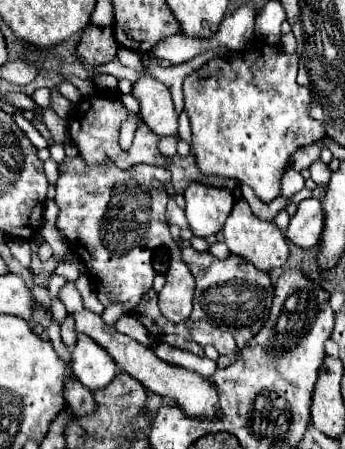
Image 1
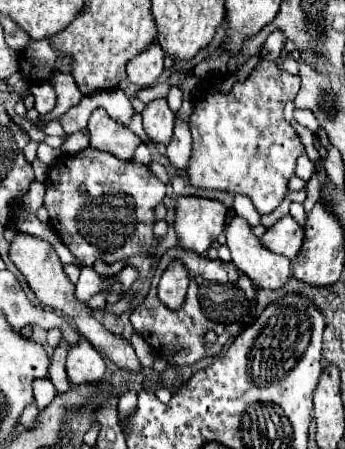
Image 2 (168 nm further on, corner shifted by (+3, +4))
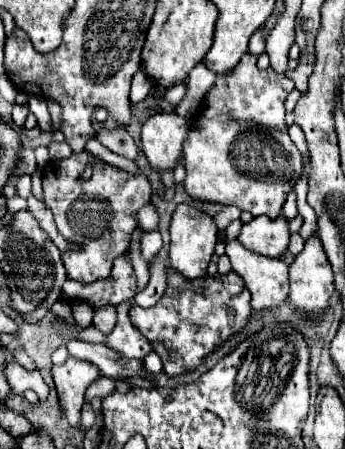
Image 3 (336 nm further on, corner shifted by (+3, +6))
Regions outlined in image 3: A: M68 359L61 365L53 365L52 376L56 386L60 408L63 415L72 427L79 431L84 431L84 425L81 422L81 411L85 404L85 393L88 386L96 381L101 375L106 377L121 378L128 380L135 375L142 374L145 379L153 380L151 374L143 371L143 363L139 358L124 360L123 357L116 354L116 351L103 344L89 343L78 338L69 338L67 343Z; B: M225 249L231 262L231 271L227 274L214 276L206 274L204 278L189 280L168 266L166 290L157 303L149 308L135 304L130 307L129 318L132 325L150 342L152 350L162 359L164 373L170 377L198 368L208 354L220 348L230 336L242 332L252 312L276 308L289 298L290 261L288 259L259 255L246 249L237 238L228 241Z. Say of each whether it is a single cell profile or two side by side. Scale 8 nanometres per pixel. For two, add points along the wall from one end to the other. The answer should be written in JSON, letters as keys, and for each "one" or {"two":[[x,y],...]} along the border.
{"A":{"two":[[69,356],[89,360],[101,374]]},"B":{"two":[[231,271],[240,278],[248,289],[249,302],[253,311]]}}

